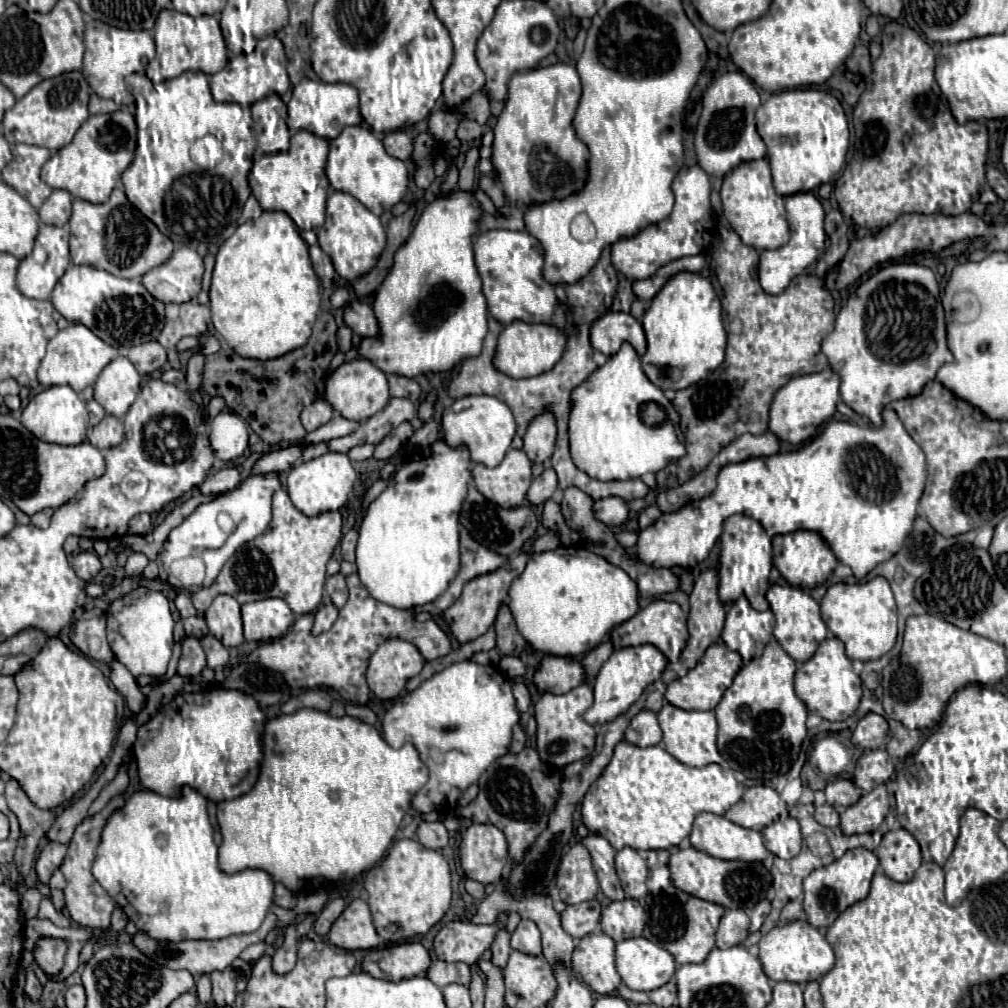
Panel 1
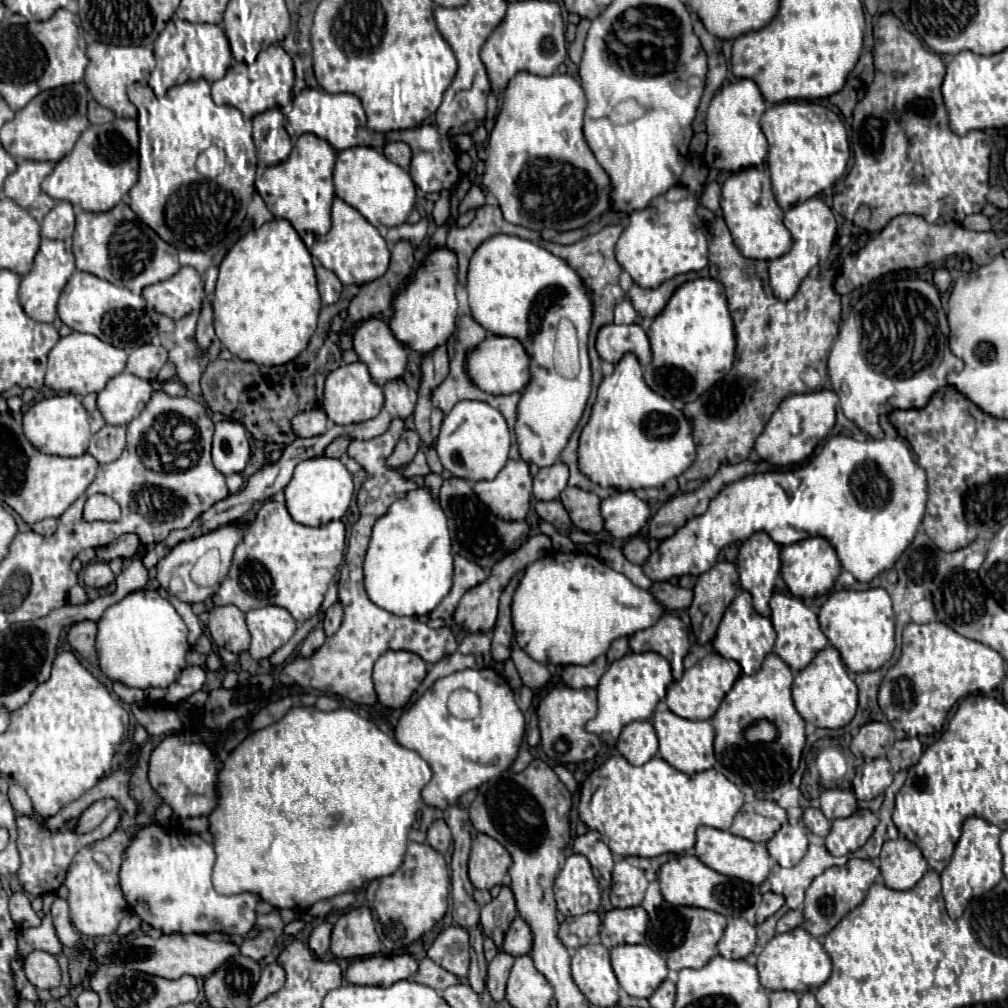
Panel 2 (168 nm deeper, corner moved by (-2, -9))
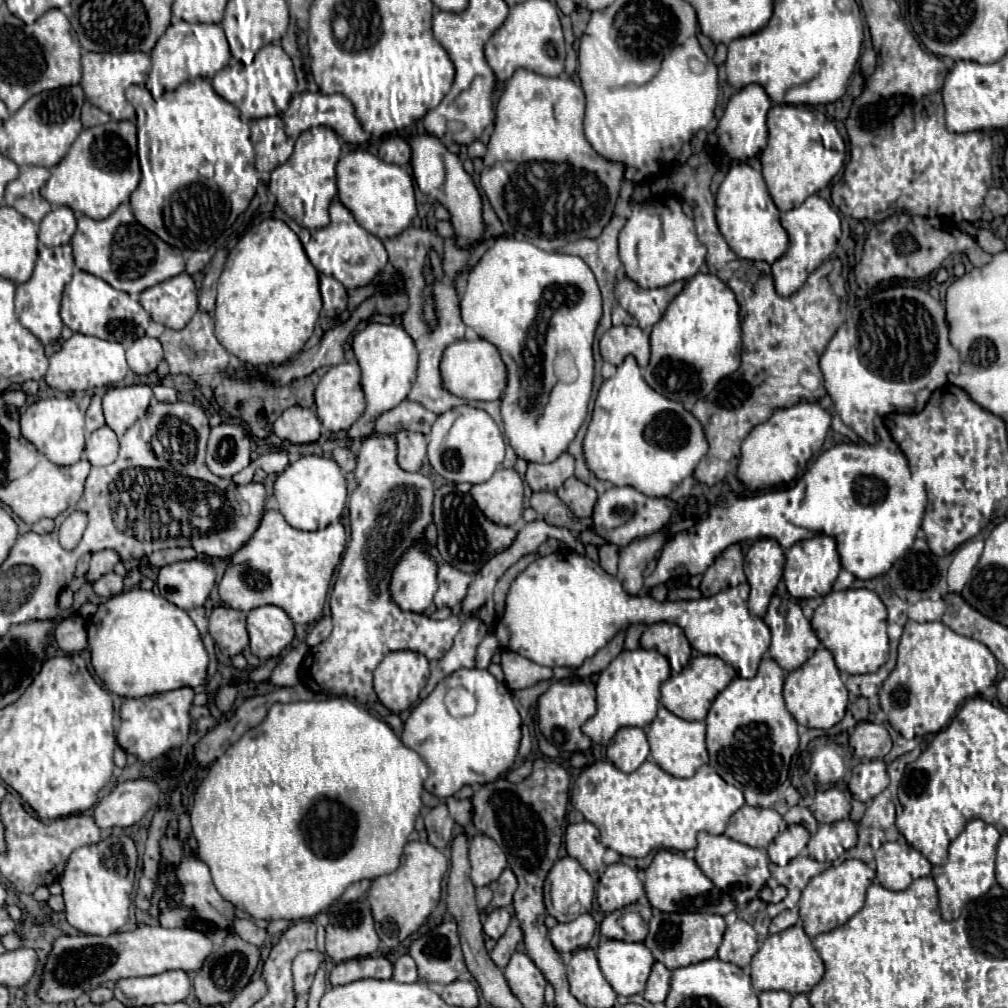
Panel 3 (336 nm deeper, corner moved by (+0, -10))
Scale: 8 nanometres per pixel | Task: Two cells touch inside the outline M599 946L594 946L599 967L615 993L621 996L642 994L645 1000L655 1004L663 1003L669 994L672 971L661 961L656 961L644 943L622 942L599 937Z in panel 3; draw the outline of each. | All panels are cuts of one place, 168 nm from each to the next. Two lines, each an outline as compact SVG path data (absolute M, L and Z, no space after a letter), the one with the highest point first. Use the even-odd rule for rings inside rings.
M599 937L594 946L599 967L615 993L621 996L642 994L650 968L656 962L644 943L622 942Z
M656 961L650 968L649 978L646 981L646 988L642 992L645 1000L655 1004L663 1003L669 994L672 971L667 969L661 961Z

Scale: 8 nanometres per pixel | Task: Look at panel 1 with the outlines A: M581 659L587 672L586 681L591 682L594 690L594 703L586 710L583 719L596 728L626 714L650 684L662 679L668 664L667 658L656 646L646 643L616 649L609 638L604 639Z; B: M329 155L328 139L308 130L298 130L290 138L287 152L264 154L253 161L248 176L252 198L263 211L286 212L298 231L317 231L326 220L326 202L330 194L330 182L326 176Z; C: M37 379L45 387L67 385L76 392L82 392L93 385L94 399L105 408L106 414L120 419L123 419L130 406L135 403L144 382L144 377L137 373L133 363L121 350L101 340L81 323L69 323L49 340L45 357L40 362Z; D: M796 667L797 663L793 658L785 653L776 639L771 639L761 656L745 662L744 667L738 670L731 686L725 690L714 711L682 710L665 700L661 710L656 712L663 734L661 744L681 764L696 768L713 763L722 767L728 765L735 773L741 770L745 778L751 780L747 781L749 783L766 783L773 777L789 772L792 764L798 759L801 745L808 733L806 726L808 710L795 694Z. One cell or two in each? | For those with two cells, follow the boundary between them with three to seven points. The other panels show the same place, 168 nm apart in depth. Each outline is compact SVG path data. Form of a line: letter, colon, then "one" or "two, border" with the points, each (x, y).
A: two, border (615, 648), (600, 666), (592, 682)
B: one
C: two, border (122, 353), (115, 357), (98, 374), (93, 386)
D: two, border (714, 711), (717, 725), (716, 747), (718, 753), (727, 764)

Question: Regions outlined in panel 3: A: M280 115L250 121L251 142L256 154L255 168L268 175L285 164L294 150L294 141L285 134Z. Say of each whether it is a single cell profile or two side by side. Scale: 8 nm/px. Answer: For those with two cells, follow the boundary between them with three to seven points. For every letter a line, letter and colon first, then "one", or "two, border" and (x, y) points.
A: one

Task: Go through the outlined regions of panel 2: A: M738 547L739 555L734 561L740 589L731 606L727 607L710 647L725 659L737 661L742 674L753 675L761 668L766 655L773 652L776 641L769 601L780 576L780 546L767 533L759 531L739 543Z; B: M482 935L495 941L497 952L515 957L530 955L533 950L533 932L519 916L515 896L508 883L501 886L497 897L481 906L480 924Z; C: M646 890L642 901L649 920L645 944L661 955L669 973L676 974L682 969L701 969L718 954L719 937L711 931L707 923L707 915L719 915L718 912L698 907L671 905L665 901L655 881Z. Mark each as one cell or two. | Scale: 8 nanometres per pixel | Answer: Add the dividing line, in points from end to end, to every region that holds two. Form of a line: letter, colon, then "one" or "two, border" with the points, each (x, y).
A: two, border (739, 589), (746, 590), (751, 596), (752, 607), (760, 614), (769, 618)
B: two, border (518, 916), (508, 926), (502, 940), (502, 951)
C: one

